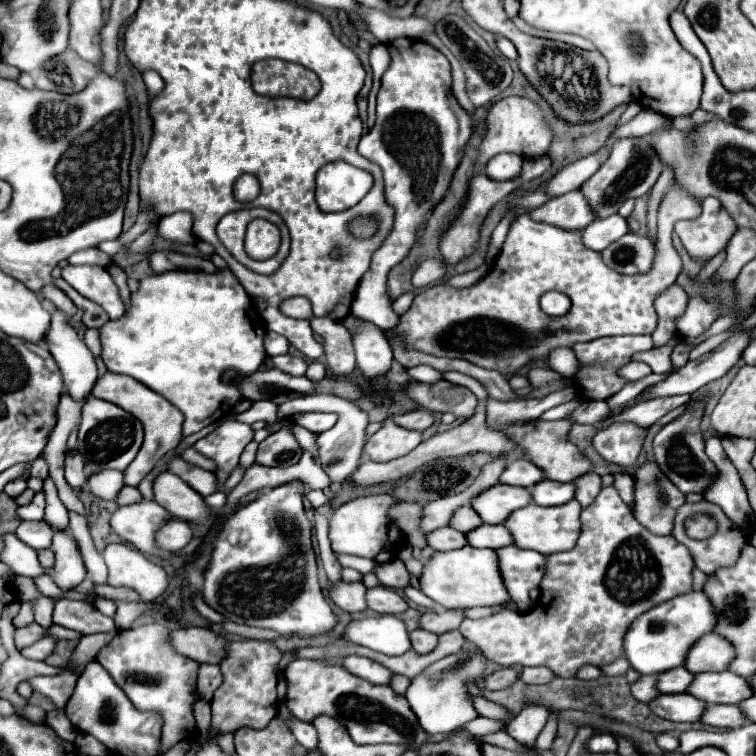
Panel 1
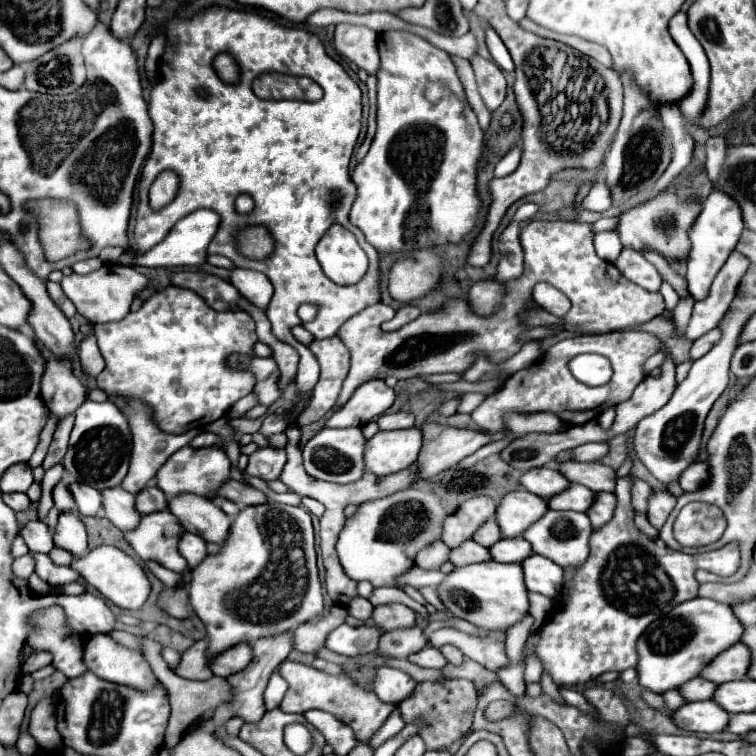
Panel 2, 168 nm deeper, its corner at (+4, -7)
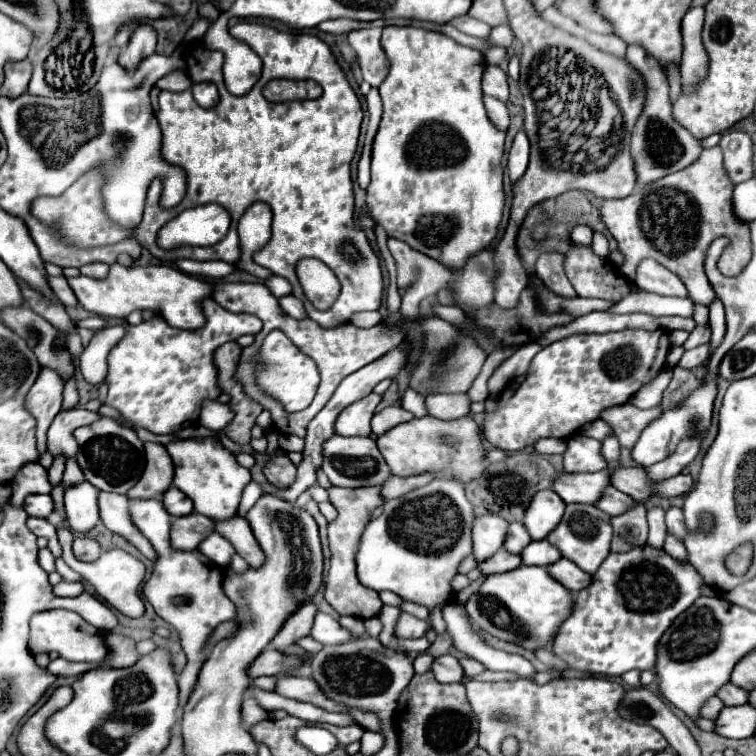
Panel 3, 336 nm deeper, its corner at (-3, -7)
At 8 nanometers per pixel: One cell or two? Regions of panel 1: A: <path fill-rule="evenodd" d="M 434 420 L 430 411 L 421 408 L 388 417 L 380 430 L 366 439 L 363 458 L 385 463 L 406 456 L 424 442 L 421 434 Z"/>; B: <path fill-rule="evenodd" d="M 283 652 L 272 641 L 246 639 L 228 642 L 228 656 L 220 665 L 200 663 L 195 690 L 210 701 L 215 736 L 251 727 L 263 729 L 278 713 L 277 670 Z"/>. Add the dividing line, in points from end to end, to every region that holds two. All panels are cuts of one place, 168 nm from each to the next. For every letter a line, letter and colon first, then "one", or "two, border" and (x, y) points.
A: two, border (389, 417), (402, 427), (421, 432)
B: two, border (220, 665), (222, 681), (210, 700)

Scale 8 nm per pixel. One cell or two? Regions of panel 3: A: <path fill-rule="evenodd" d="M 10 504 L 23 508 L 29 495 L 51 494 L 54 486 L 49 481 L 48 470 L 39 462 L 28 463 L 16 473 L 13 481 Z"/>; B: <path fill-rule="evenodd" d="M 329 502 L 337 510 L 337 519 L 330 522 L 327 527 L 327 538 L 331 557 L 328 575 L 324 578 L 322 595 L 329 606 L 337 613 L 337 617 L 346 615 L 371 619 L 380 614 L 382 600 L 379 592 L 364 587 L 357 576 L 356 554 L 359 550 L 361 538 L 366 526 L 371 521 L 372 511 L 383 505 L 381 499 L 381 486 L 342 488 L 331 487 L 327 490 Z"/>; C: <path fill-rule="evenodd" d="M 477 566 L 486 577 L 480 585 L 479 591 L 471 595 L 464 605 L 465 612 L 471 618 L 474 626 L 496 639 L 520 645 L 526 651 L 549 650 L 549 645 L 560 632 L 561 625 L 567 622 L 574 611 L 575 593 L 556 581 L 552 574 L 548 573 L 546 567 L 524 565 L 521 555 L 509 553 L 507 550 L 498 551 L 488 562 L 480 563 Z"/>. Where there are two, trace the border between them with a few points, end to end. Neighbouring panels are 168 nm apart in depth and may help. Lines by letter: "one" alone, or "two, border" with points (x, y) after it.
A: one
B: one
C: two, border (523, 564), (508, 571), (496, 572), (486, 576)

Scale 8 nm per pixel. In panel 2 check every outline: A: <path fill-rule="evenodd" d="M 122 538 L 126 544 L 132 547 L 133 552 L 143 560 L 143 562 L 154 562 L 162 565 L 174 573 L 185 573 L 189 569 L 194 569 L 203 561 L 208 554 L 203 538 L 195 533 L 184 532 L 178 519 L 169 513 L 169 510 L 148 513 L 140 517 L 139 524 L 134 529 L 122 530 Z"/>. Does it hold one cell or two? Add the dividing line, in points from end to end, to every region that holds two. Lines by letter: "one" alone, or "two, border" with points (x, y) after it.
A: two, border (184, 532), (177, 540), (176, 547), (189, 568)

